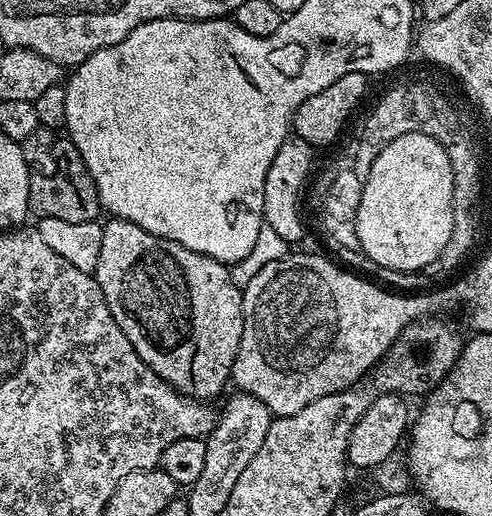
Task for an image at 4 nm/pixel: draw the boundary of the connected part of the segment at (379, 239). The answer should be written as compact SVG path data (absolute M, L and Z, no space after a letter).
M419 130L398 136L385 145L381 154L373 161L367 180L363 183L361 204L357 208L355 231L359 237L359 250L367 253L371 262L384 266L387 270L400 270L411 274L414 270L434 267L438 262L455 223L453 208L453 188L455 173L449 160L449 152L433 136Z

